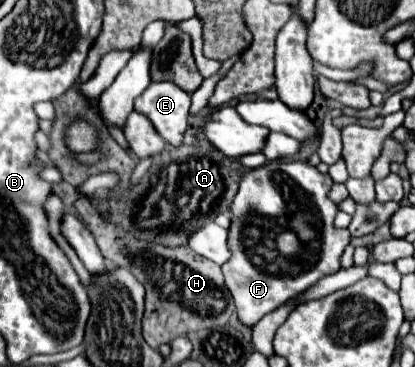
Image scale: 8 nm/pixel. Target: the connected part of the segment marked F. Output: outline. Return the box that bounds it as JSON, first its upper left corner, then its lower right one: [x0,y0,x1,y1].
[222,160,352,326]

